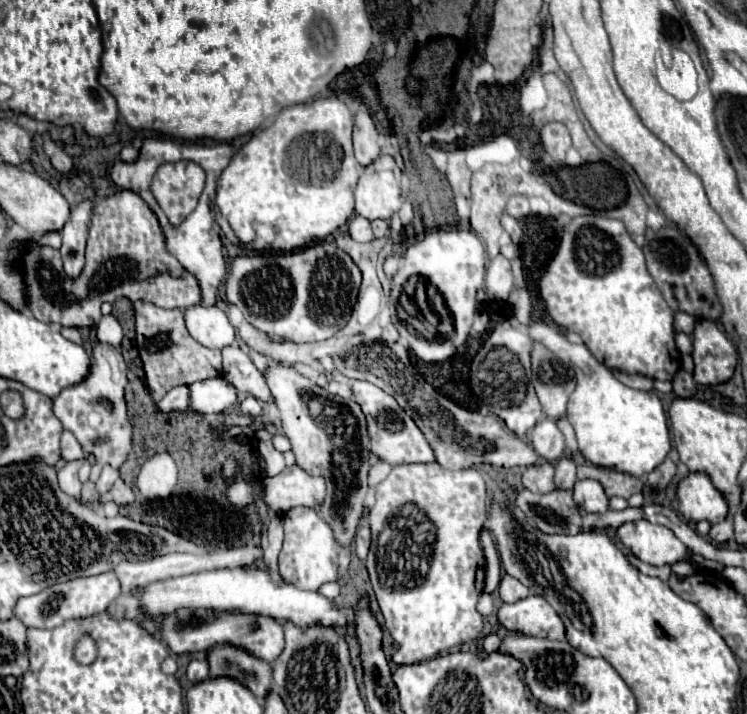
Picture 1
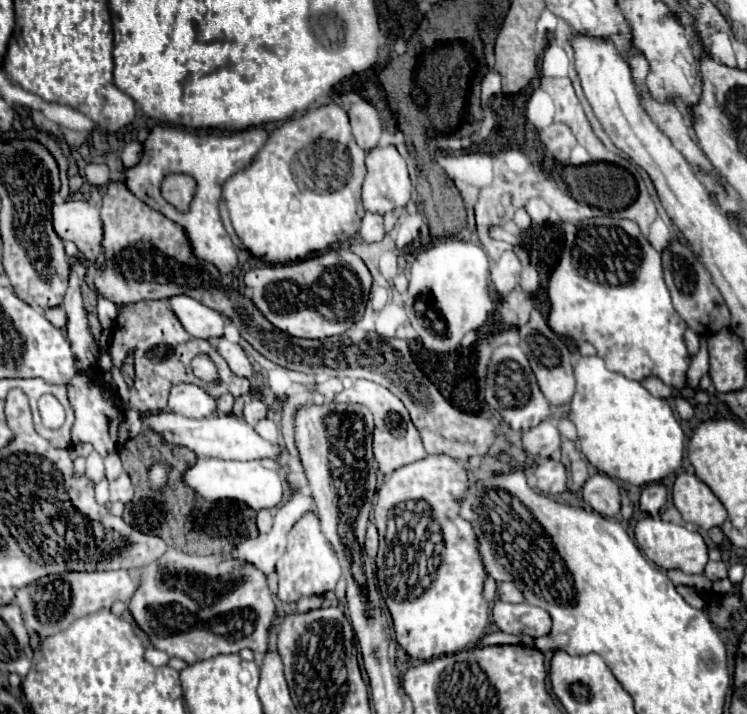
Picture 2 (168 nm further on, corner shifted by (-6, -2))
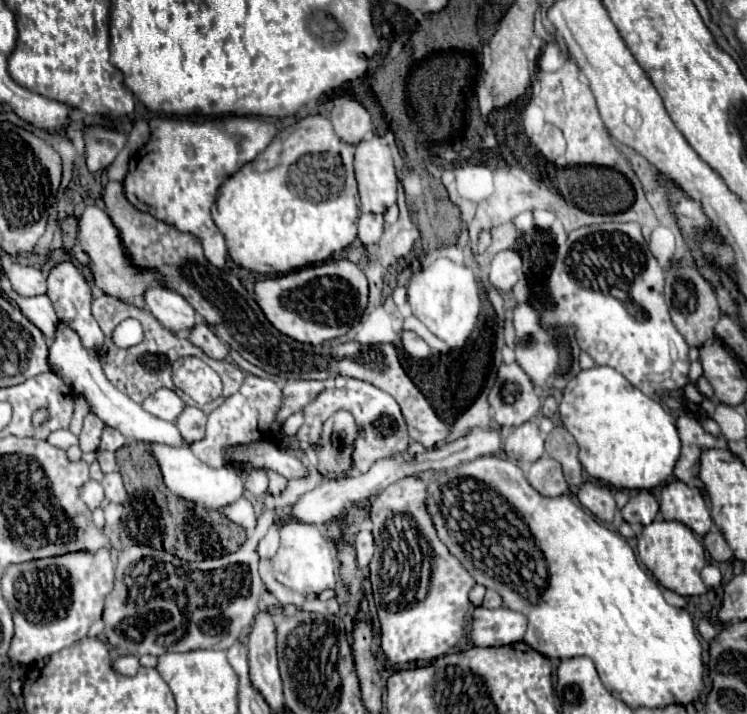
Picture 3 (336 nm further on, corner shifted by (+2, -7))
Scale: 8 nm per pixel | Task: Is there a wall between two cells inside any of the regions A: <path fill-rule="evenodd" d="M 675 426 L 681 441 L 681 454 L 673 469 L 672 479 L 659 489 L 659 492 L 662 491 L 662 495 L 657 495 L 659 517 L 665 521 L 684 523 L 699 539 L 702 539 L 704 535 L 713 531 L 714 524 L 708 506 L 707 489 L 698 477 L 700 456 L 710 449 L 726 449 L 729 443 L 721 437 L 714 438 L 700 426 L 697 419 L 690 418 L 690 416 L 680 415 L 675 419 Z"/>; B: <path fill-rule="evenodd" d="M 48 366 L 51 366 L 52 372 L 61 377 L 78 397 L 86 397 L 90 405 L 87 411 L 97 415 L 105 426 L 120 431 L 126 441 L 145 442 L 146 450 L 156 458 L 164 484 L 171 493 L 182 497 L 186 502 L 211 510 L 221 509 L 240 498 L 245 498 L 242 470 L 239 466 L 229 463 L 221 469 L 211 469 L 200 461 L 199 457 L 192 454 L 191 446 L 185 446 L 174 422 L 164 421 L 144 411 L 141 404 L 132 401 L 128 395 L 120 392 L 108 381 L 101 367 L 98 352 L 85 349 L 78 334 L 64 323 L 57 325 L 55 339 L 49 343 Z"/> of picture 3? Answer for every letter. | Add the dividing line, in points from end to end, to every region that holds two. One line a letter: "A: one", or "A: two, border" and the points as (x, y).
A: two, border (673, 477), (690, 486), (694, 486), (707, 499)
B: two, border (145, 442), (154, 441), (184, 446)

